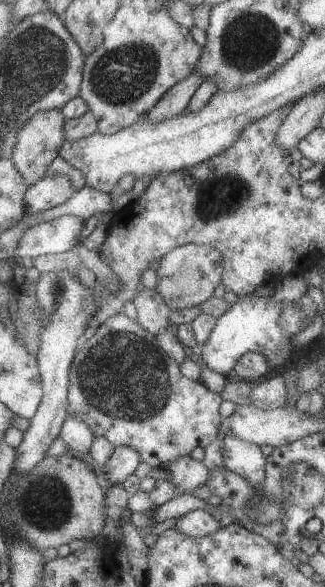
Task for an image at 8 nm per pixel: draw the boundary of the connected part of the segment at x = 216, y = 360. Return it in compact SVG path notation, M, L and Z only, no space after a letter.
M250 293L247 296L238 298L237 302L232 304L225 314L217 318L206 343L202 346L202 350L200 350L202 353L200 362L203 362L214 373L226 376L230 370L233 370L238 358L246 354L246 352L250 352L264 356L269 369L284 367L285 363L289 361L290 349L293 347L290 346L290 339L308 326L309 319L302 313L299 307L295 307L294 303L276 301L272 296L256 297Z

